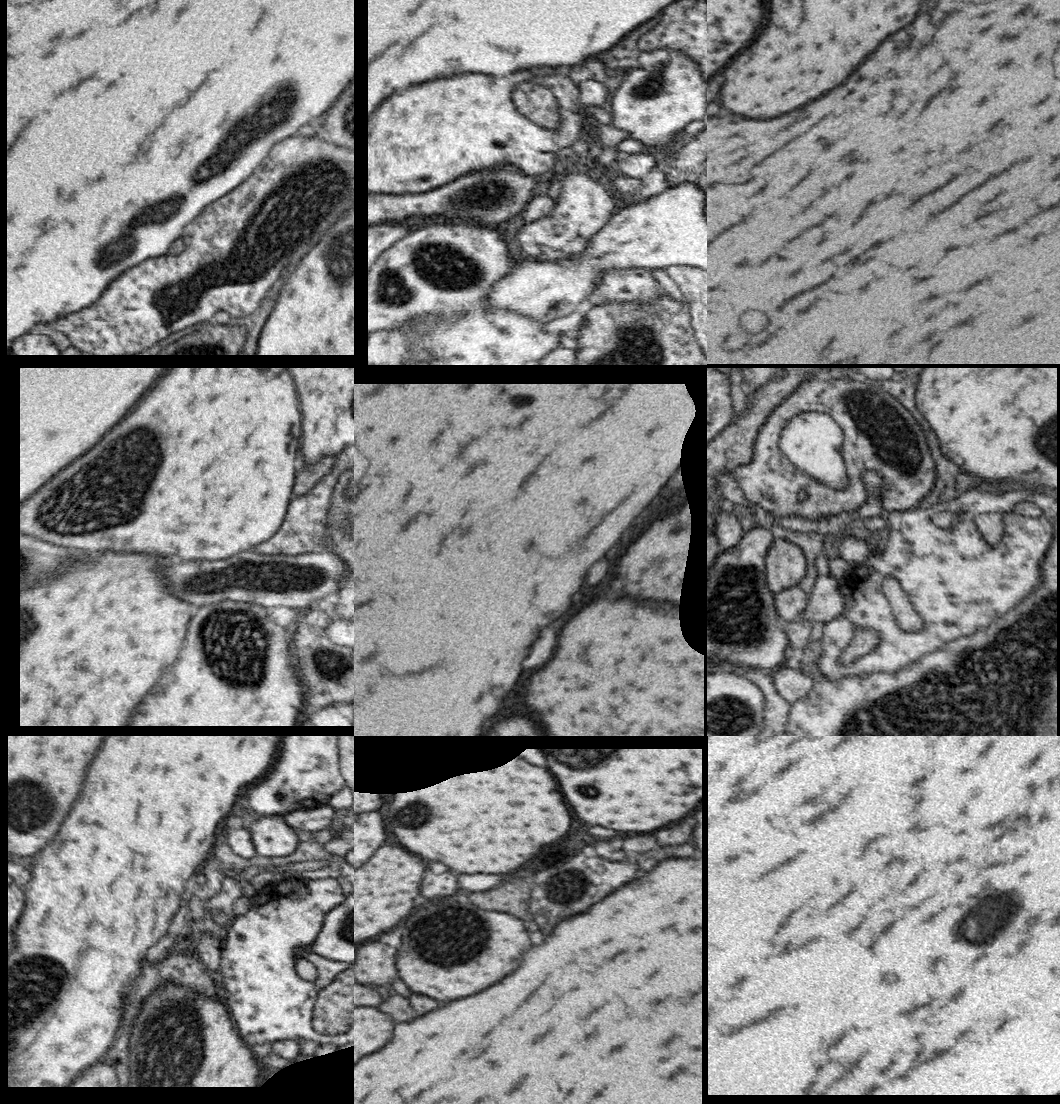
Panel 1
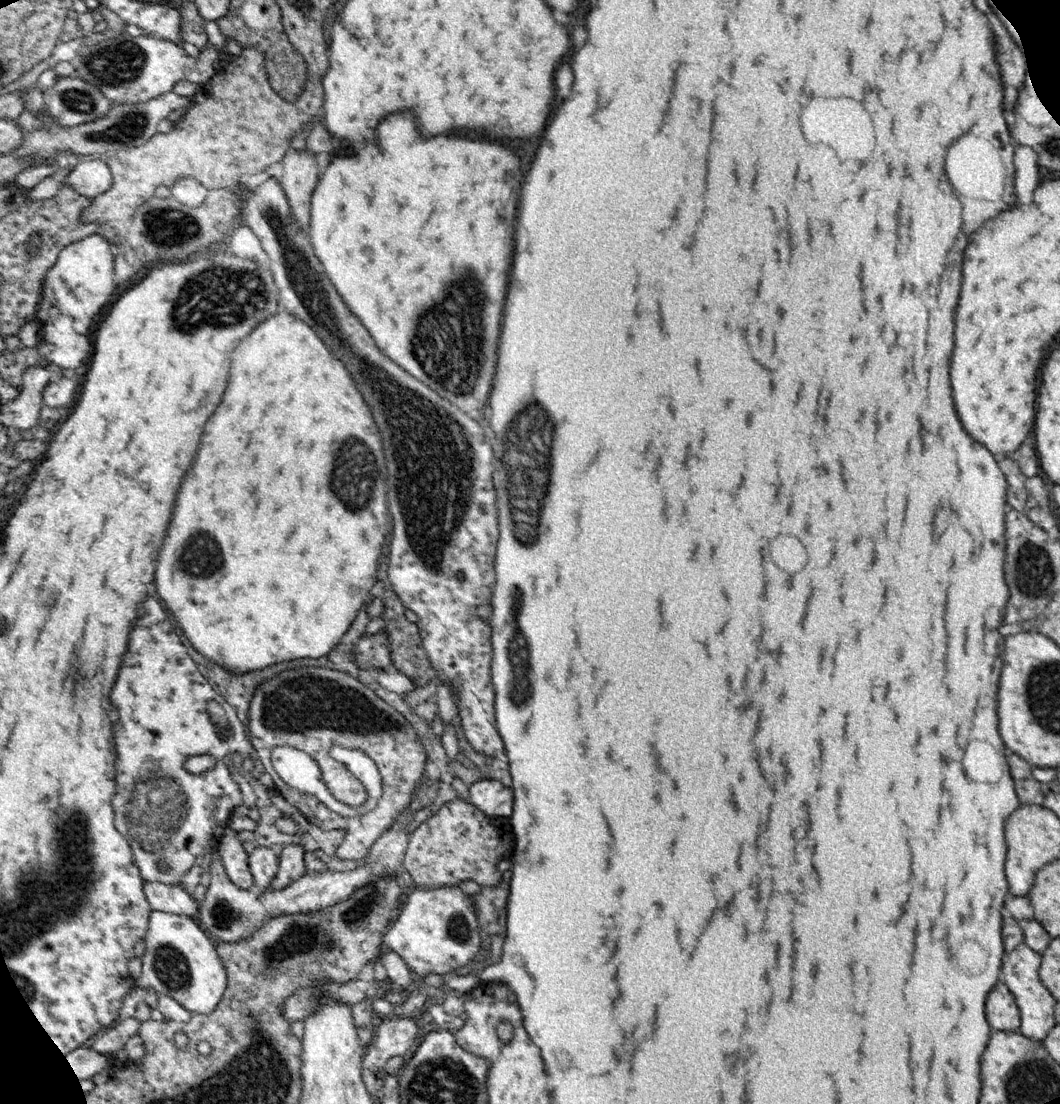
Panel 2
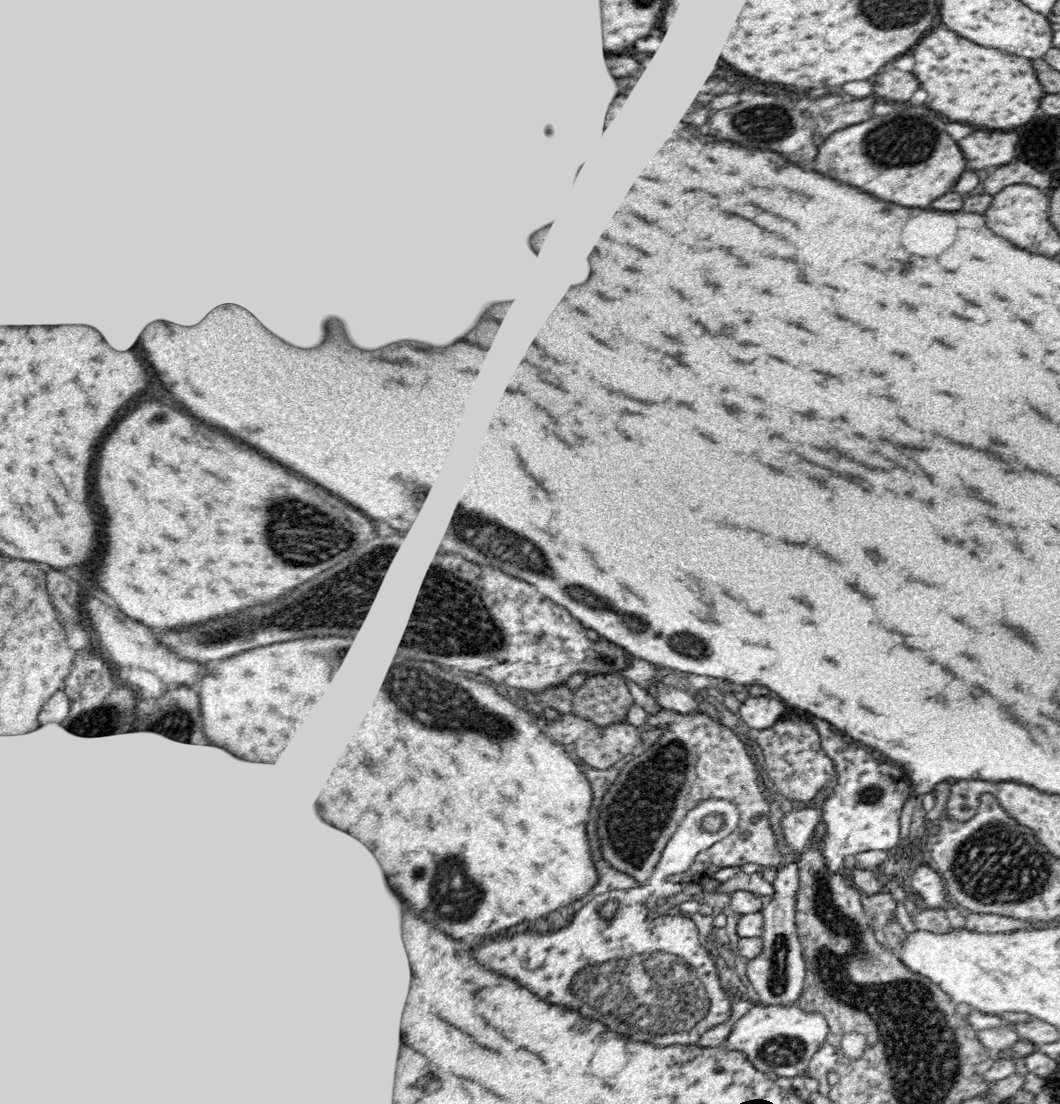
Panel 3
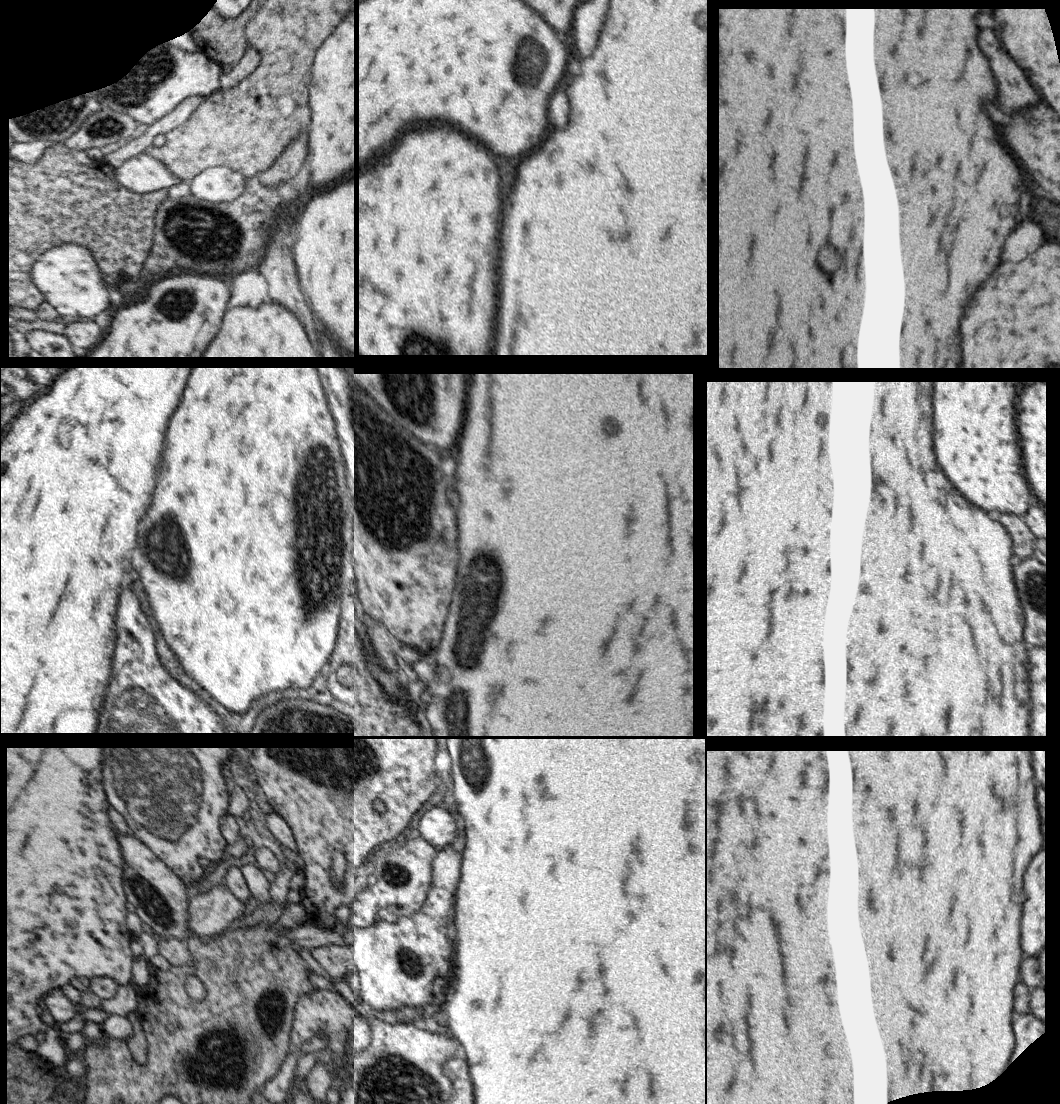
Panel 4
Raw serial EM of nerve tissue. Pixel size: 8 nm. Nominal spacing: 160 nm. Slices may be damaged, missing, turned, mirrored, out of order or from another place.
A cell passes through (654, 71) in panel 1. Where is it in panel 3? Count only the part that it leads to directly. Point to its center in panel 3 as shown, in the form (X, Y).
(872, 823)

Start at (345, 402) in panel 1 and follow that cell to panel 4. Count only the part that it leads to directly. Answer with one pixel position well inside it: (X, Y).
(440, 37)

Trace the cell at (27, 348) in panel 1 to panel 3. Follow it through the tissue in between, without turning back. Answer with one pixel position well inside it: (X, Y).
(757, 713)

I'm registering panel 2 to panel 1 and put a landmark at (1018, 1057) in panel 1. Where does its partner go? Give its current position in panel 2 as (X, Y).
(577, 810)

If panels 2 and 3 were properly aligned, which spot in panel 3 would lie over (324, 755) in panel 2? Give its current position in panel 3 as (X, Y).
(669, 827)

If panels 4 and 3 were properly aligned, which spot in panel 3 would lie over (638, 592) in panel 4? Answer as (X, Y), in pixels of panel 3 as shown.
(577, 438)

